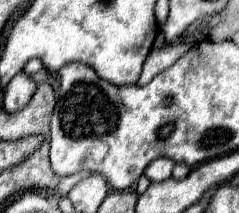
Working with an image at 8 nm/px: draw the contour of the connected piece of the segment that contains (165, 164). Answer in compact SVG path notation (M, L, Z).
M157 158L157 160L153 160L153 162L145 168L143 176L147 176L147 178L149 178L149 182L161 182L161 180L167 180L167 178L171 176L173 166L175 166L175 162L173 162L173 160Z

